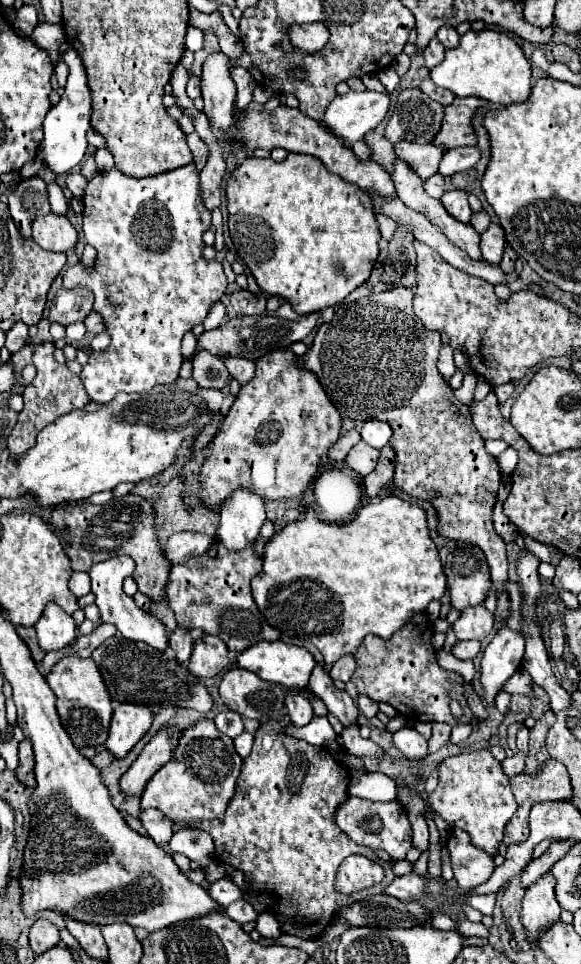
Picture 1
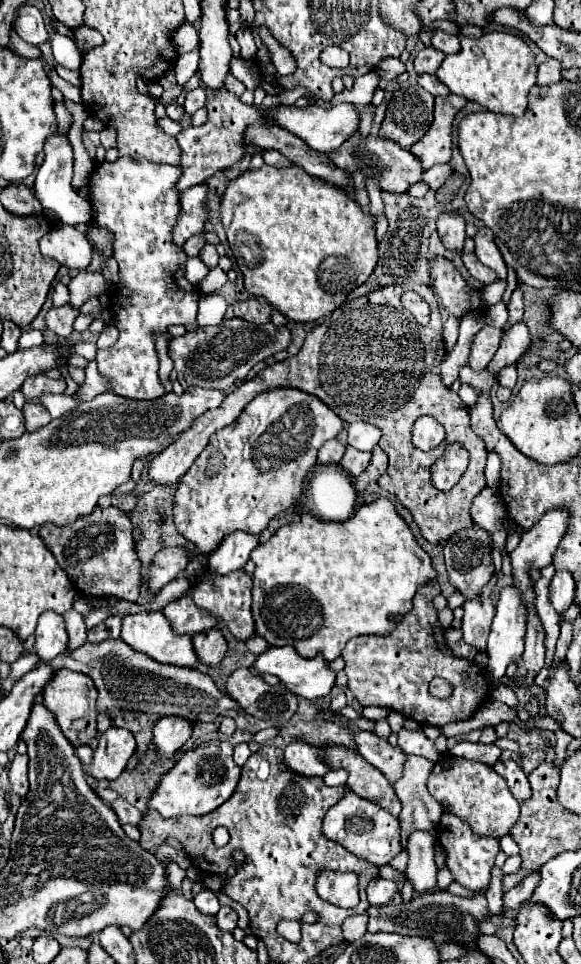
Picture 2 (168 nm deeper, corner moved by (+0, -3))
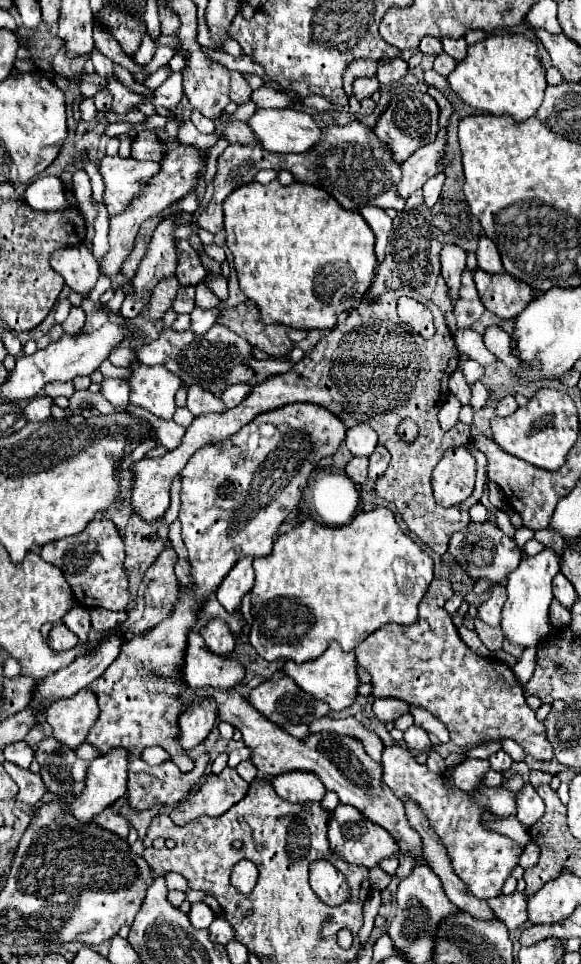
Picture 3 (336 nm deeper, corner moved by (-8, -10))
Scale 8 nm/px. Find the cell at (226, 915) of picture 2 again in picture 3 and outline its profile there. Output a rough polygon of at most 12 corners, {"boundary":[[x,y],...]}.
{"boundary":[[216,918],[210,924],[210,936],[218,944],[234,938],[228,920]]}

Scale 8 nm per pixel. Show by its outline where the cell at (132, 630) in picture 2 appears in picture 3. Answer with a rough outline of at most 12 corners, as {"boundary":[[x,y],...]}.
{"boundary":[[190,630],[180,676],[188,688],[230,690],[244,678],[234,658],[218,658]]}

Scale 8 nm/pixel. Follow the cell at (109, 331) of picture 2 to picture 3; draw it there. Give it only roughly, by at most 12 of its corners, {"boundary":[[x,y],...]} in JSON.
{"boundary":[[128,346],[112,350],[108,360],[114,366],[128,366],[134,352]]}

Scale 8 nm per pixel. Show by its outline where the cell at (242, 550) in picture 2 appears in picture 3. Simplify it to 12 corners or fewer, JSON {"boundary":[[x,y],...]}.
{"boundary":[[242,558],[216,590],[234,612],[254,586],[252,558]]}

